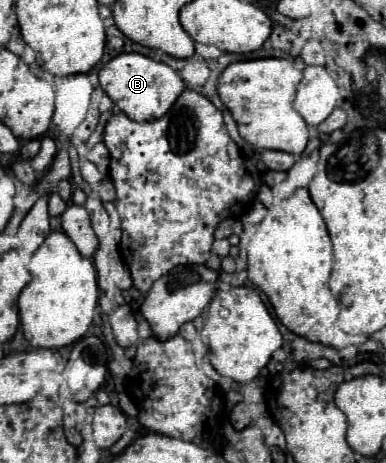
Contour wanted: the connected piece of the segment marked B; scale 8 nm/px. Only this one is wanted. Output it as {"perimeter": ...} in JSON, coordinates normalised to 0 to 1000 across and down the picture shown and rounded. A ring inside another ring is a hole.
{"perimeter":[[[316,114],[275,136],[259,153],[259,184],[285,205],[295,227],[352,261],[394,261],[420,253],[477,192],[466,162],[440,140],[363,114]]]}

